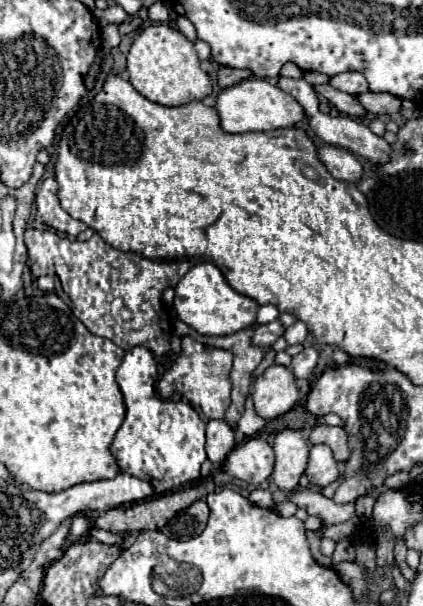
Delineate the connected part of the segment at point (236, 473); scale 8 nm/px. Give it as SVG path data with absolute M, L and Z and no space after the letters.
M256 437L236 447L228 455L224 471L246 483L260 485L272 475L272 457L274 457L272 447L264 439Z

